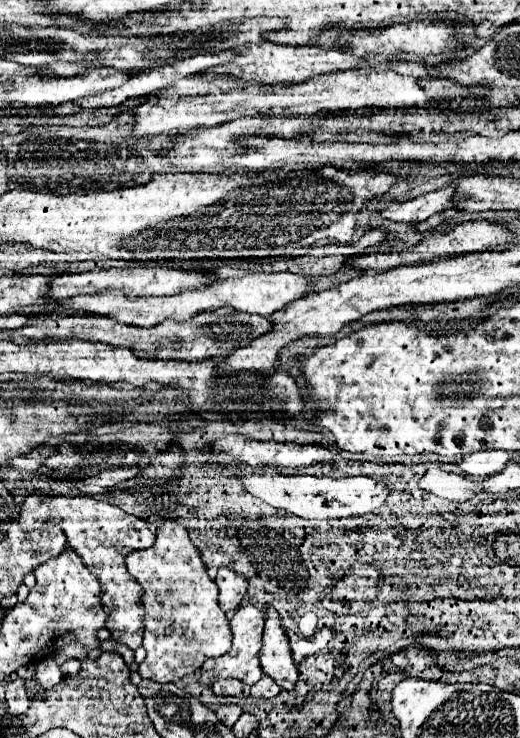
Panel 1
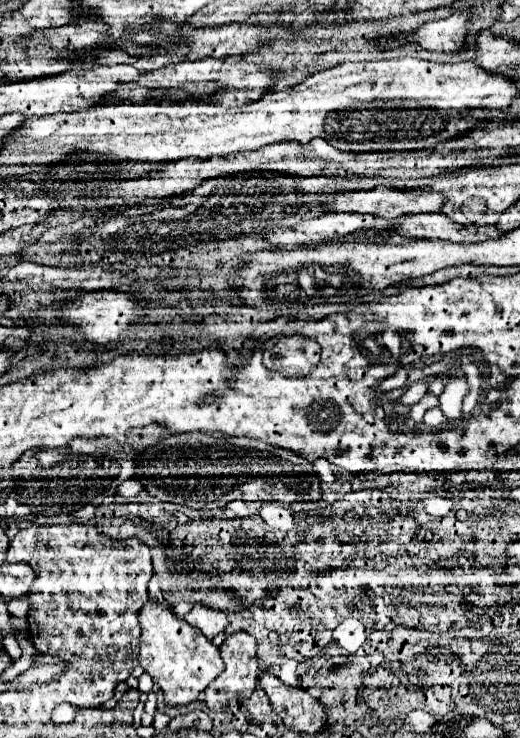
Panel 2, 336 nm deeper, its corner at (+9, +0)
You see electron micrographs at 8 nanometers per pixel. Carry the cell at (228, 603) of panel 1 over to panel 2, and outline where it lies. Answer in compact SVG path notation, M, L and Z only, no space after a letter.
M194 605L190 613L184 615L184 621L190 623L192 627L196 627L198 631L202 631L202 635L206 635L206 639L214 639L218 633L224 631L228 619L222 611L204 607L204 605Z

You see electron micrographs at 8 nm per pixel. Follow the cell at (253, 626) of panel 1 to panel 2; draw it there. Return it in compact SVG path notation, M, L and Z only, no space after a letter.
M244 631L240 633L232 633L224 639L222 647L220 647L222 659L224 659L224 673L212 681L212 685L204 691L204 703L212 709L212 711L224 711L228 707L228 703L236 697L250 697L252 691L258 685L258 663L256 663L256 639Z

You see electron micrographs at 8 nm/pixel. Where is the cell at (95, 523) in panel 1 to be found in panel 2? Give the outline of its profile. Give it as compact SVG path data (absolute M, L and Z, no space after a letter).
M30 525L20 529L10 541L10 563L30 563L36 573L36 581L28 591L28 633L30 641L40 653L60 657L68 663L66 673L58 677L66 695L60 703L72 703L76 707L100 707L112 699L120 681L126 681L138 665L140 647L140 623L138 613L148 601L148 585L152 577L150 547L138 539L112 541L96 531L94 525Z

